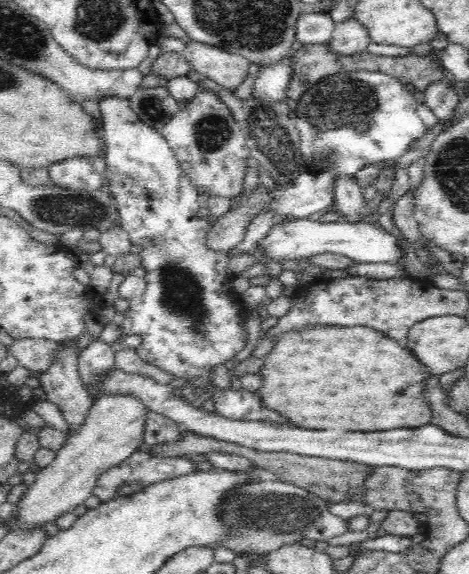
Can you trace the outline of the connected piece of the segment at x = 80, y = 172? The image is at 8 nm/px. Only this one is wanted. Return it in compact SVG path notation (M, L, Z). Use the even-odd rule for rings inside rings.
M73 156L65 161L53 163L49 167L49 176L51 176L51 184L74 192L106 189L106 176L99 174L93 168L92 161L85 156Z

